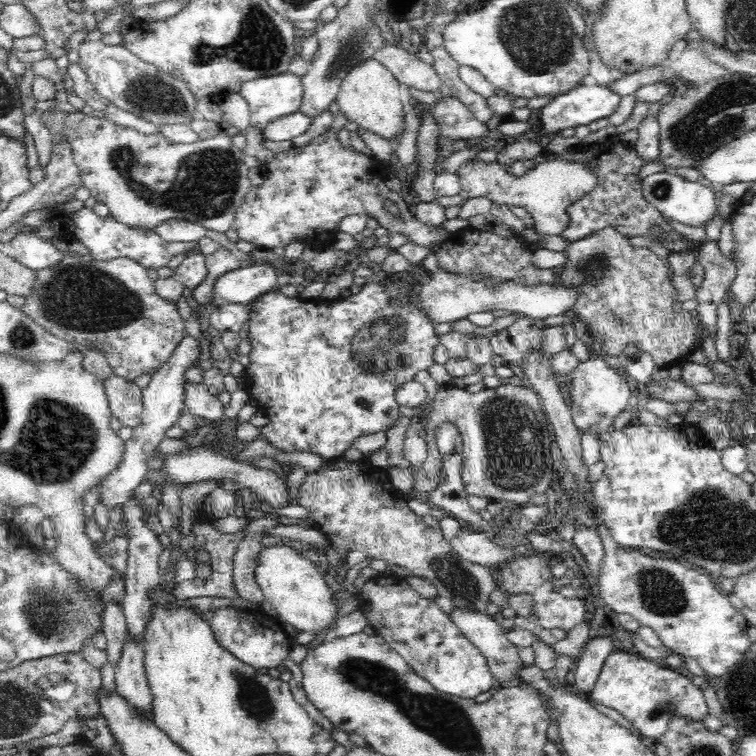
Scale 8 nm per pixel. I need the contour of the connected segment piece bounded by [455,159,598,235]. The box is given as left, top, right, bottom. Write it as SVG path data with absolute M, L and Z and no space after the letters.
M468 159L455 173L461 184L461 193L468 199L486 198L493 203L520 206L533 217L533 229L542 235L559 235L569 221L568 206L582 200L598 182L592 167L570 159L546 160L521 175L514 175L497 161Z

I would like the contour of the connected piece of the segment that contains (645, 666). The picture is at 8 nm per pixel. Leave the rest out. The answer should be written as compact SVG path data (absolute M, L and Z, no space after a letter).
M618 650L610 654L587 698L590 702L604 704L618 711L650 743L662 739L669 725L669 712L673 709L688 716L688 719L704 720L709 714L702 687L694 685L687 674L680 674L659 661L646 659L634 651Z

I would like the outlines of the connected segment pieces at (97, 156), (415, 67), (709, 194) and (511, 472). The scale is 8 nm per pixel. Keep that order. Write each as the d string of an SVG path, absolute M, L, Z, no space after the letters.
M46 110L46 112L39 114L41 123L47 128L48 134L52 141L56 143L67 144L69 151L72 153L73 162L76 163L77 171L80 173L81 186L84 186L90 192L90 198L94 198L96 202L102 202L108 206L109 215L119 222L125 224L128 228L150 228L155 229L161 222L172 220L173 218L188 220L190 222L200 223L208 230L215 230L218 232L226 232L232 229L235 219L235 212L239 206L244 204L249 188L251 187L250 179L248 179L248 167L243 161L244 151L237 149L230 137L224 132L210 139L200 139L194 144L180 144L168 140L163 134L140 134L133 128L124 128L112 124L112 121L104 117L95 117L92 114L83 113L77 110L74 113L67 113L64 110Z
M384 43L374 50L374 59L399 80L400 84L428 92L438 92L440 77L432 65L426 64L403 48Z
M656 172L648 175L643 179L642 194L664 218L668 218L676 224L690 226L690 228L706 228L706 224L718 214L718 200L716 200L716 194L712 188L689 181L680 175L668 172Z
M507 383L478 393L450 385L436 392L428 414L424 431L427 433L427 457L419 467L409 466L414 476L411 488L414 497L423 498L430 494L438 487L440 478L444 478L444 464L435 436L437 427L444 423L453 424L460 432L463 442L461 479L468 496L521 506L530 504L534 494L552 492L550 443L553 436L548 432L548 419L542 411L538 394L526 384Z

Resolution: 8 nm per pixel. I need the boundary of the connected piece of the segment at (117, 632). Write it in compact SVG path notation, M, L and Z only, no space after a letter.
M106 600L103 612L103 635L107 640L107 662L112 668L118 668L122 650L126 644L127 622L121 606L112 600Z

